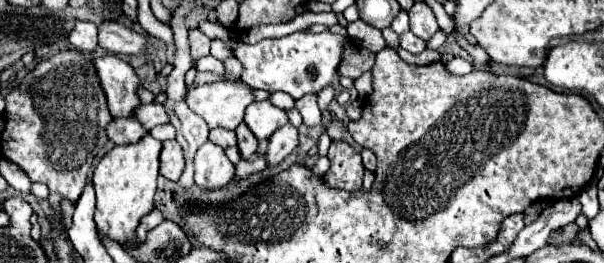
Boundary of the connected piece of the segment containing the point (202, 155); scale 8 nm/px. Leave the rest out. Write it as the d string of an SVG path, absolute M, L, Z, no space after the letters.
M211 141L201 145L195 155L195 185L205 191L217 191L233 179L235 167L225 157L225 151Z

